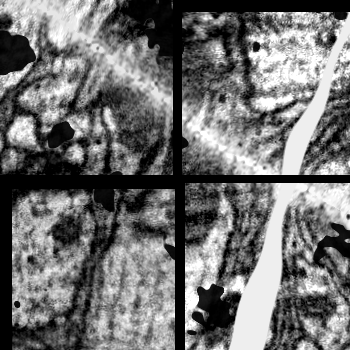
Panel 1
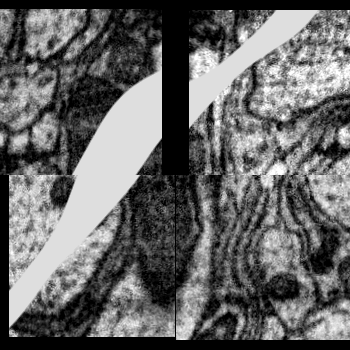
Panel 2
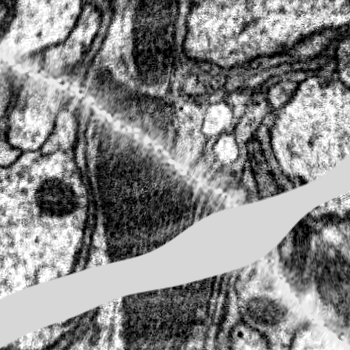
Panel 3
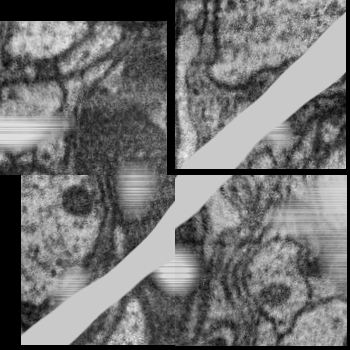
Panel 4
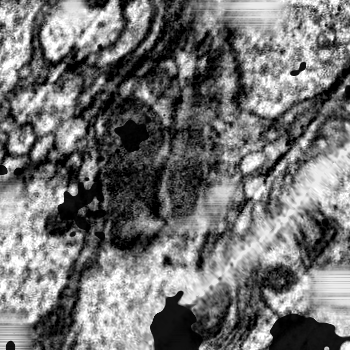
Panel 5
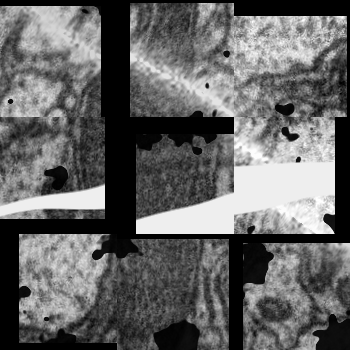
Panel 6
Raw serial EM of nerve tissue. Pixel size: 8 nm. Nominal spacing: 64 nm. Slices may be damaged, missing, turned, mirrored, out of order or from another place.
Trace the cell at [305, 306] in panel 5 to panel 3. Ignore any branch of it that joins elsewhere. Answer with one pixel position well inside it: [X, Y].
[274, 300]

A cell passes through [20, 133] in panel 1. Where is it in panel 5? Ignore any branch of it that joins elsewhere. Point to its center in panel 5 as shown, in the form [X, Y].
[21, 139]

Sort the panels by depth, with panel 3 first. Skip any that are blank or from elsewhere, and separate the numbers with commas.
3, 6, 4, 2, 5, 1

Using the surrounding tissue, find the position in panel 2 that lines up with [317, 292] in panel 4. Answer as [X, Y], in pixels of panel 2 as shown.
[321, 286]

